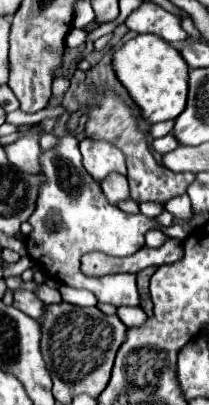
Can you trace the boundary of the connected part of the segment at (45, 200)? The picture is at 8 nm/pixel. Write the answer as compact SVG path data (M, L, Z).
M72 134L62 136L60 144L54 150L44 152L40 156L40 166L42 166L40 172L46 176L46 184L40 188L36 210L28 218L28 222L32 224L32 232L26 238L26 250L28 250L30 258L42 270L46 270L48 278L54 278L54 280L58 280L66 286L72 286L72 288L86 288L86 290L94 292L98 302L108 302L108 304L114 304L114 306L138 306L140 298L138 298L138 290L136 290L136 274L112 274L112 276L88 278L80 272L80 256L86 254L86 252L94 252L94 250L104 252L104 254L112 254L112 256L130 256L130 254L138 252L144 246L144 234L148 230L162 230L164 234L168 234L172 238L180 238L180 240L186 238L188 232L184 232L182 228L164 228L154 218L148 218L142 212L126 214L120 208L112 206L104 198L104 192L100 190L100 184L92 176L88 176L88 172L84 170L80 150L78 150L78 140Z

